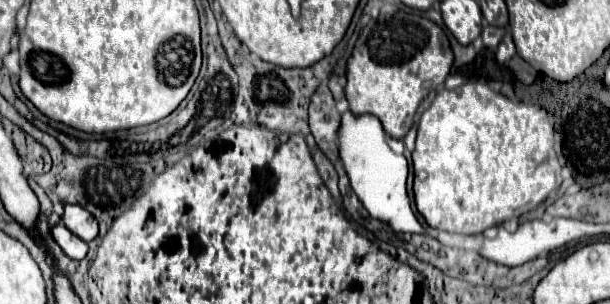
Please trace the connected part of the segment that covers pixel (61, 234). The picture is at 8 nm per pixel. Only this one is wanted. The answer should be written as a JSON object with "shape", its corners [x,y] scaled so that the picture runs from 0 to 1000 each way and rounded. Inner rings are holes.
{"shape":[[[103,730],[87,750],[87,783],[90,783],[90,796],[103,816],[103,829],[107,829],[113,849],[120,849],[120,855],[136,855],[136,849],[143,842],[143,822],[146,822],[146,816],[143,816],[143,796],[130,789],[120,763],[113,763]]]}

